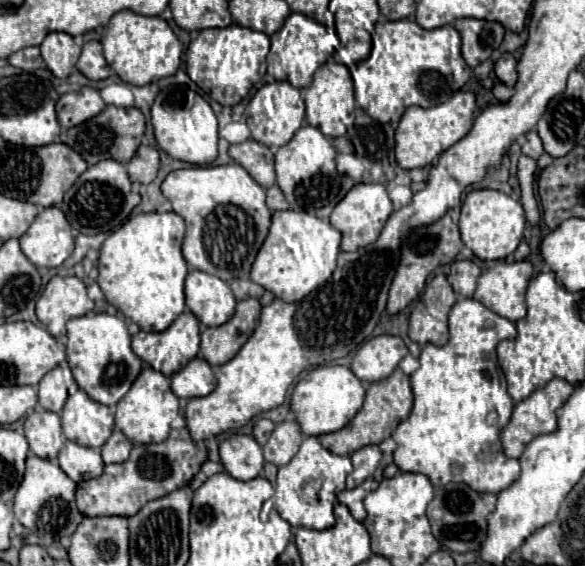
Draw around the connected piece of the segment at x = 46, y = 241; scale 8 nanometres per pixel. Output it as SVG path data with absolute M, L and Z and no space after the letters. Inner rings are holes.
M56 206L42 208L34 224L20 238L20 248L38 268L60 266L74 252L74 238L64 212Z

